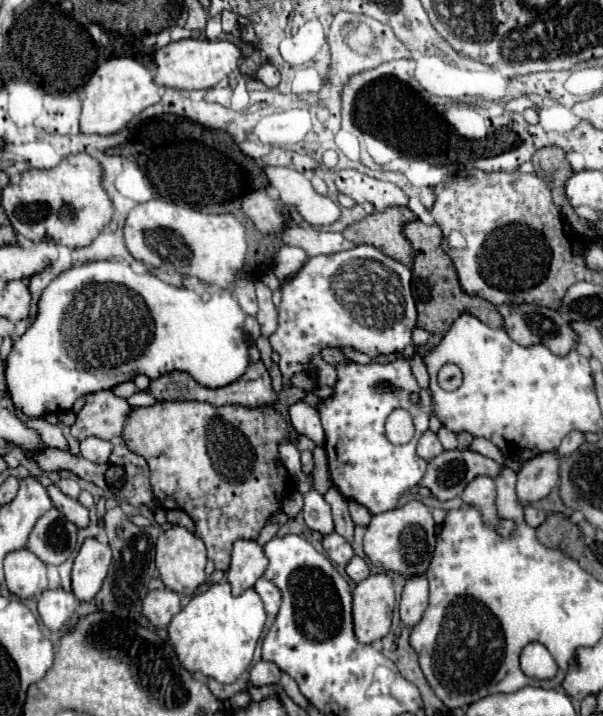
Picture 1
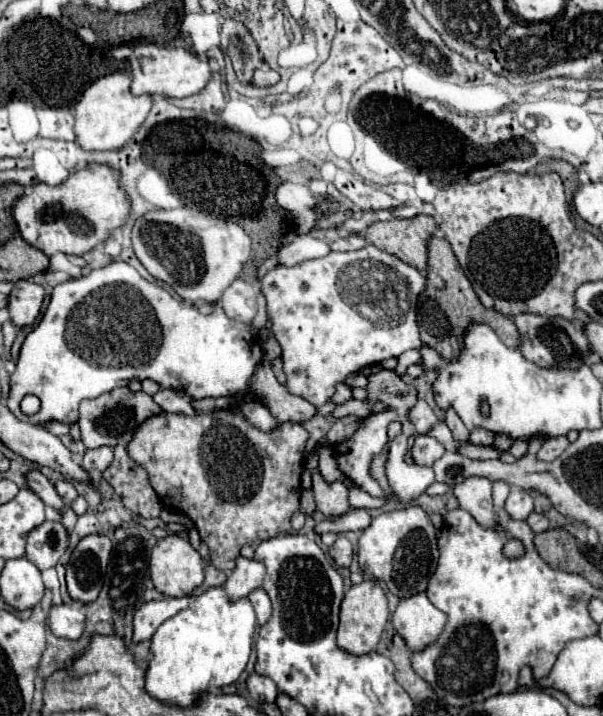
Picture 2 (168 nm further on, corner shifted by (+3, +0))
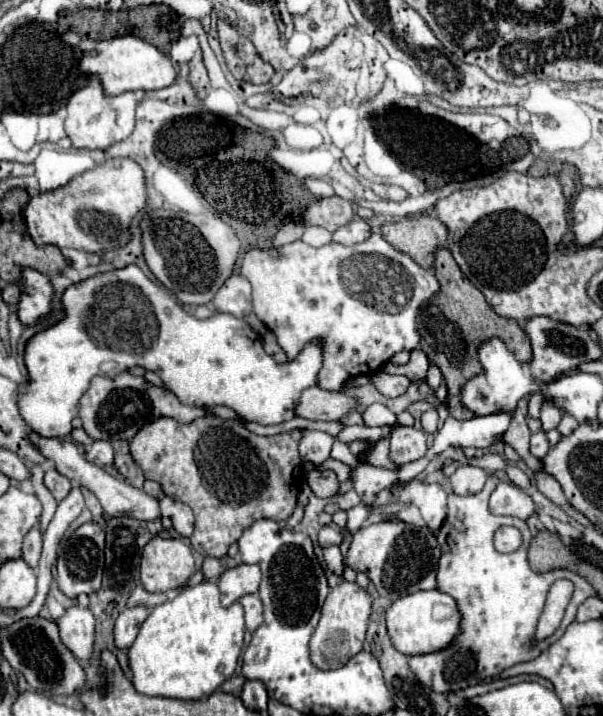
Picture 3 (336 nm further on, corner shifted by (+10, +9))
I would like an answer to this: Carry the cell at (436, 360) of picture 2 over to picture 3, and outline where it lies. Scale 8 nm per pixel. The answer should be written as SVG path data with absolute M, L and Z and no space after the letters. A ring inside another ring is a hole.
M430 362L430 368L428 368L428 384L436 390L440 384L444 384L444 376L442 376L442 372L440 372L440 368L434 364L434 362Z

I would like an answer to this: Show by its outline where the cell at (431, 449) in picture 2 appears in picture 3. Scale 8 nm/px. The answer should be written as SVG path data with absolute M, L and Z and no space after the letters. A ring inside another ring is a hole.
M398 426L390 434L390 458L398 464L410 464L420 460L428 450L428 438L424 430Z

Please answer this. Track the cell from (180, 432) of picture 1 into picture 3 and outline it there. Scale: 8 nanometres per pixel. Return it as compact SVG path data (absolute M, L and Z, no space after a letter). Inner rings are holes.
M166 416L142 426L130 440L130 454L144 470L148 480L162 484L166 496L188 504L198 520L190 542L202 556L222 558L228 546L236 542L246 528L256 520L288 520L296 508L296 498L302 484L302 460L298 454L298 442L302 432L288 430L278 436L258 436L250 432L240 420L222 420L218 416L202 416L190 424L178 424Z

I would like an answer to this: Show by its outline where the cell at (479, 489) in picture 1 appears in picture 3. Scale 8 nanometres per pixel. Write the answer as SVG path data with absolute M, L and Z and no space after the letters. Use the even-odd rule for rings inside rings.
M460 464L456 472L450 476L450 482L452 482L454 494L470 496L470 494L478 494L484 488L486 478L488 478L486 470L470 464Z

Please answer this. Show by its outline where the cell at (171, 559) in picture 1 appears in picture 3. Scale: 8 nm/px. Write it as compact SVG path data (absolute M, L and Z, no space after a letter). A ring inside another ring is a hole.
M154 536L142 552L140 580L148 592L168 592L182 586L196 570L192 550L178 538Z

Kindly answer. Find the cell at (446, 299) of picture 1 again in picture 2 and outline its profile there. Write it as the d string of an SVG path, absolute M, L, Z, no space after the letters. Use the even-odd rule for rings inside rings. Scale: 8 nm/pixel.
M433 237L429 241L429 261L427 261L427 287L419 295L419 309L417 309L417 323L421 331L421 341L423 345L435 349L445 361L455 361L463 349L463 335L465 329L471 323L487 323L493 327L493 331L501 337L501 341L509 347L519 347L521 337L515 327L515 323L497 313L495 309L487 309L481 305L477 293L473 291L469 279L465 277L463 269L459 267L451 245L445 239Z

